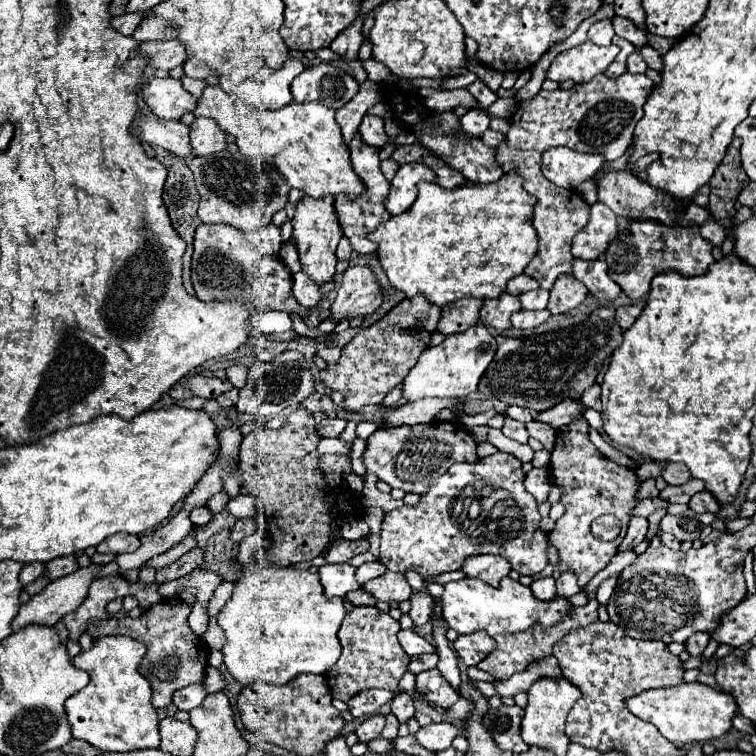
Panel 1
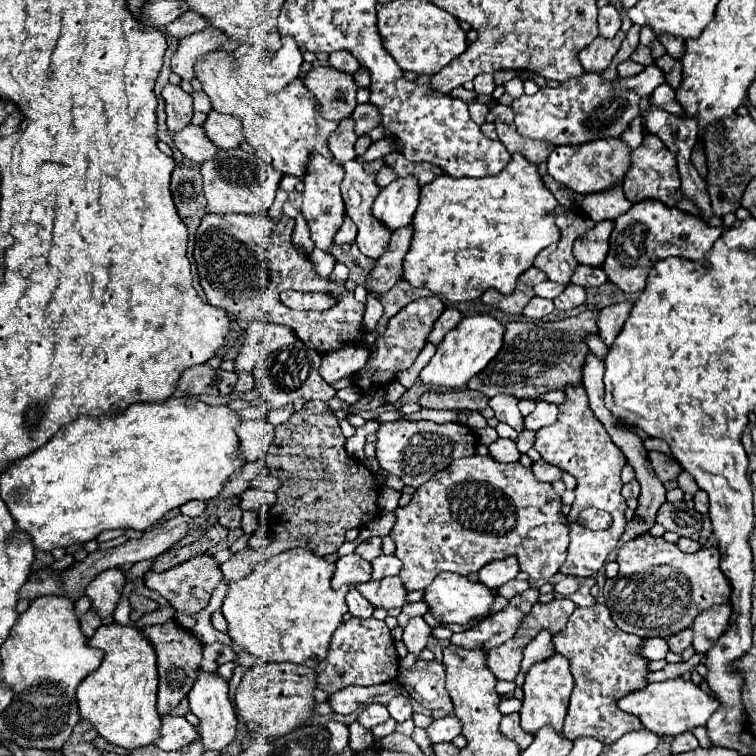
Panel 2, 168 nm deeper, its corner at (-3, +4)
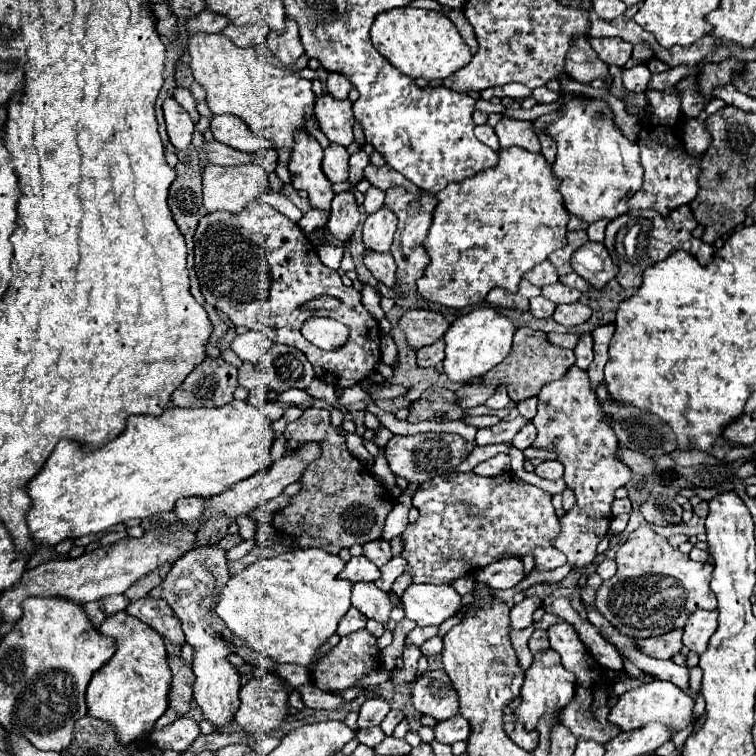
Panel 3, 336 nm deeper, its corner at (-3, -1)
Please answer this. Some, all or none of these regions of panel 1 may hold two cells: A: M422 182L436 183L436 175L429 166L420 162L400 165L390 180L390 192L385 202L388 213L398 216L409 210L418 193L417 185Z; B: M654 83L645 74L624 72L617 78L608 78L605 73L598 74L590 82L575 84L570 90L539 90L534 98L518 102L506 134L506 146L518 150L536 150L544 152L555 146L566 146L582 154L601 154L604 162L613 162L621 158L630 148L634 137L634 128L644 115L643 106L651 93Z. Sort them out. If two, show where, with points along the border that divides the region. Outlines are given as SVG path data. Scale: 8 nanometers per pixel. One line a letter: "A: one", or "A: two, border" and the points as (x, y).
A: one
B: one

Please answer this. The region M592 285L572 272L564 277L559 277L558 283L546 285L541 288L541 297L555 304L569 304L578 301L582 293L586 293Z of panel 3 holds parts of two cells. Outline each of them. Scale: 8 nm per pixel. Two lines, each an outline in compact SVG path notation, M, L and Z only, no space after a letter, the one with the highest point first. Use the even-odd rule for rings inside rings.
M576 272L564 275L564 277L559 277L559 280L564 283L564 285L578 289L578 291L581 291L582 293L586 293L586 291L592 288L592 285L588 283L588 281L585 281L583 277L580 277Z
M558 280L558 283L546 285L541 288L541 297L548 299L555 304L569 304L578 301L582 295L581 291L568 287Z

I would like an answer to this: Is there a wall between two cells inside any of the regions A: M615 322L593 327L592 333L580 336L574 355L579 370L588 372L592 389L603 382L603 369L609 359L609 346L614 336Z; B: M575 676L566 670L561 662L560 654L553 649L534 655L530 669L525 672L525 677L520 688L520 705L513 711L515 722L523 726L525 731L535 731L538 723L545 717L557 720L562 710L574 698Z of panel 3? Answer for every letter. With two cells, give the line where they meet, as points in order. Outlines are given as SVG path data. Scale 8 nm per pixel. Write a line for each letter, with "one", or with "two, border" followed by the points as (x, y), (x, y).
A: two, border (591, 333), (593, 358), (589, 364), (588, 372)
B: one

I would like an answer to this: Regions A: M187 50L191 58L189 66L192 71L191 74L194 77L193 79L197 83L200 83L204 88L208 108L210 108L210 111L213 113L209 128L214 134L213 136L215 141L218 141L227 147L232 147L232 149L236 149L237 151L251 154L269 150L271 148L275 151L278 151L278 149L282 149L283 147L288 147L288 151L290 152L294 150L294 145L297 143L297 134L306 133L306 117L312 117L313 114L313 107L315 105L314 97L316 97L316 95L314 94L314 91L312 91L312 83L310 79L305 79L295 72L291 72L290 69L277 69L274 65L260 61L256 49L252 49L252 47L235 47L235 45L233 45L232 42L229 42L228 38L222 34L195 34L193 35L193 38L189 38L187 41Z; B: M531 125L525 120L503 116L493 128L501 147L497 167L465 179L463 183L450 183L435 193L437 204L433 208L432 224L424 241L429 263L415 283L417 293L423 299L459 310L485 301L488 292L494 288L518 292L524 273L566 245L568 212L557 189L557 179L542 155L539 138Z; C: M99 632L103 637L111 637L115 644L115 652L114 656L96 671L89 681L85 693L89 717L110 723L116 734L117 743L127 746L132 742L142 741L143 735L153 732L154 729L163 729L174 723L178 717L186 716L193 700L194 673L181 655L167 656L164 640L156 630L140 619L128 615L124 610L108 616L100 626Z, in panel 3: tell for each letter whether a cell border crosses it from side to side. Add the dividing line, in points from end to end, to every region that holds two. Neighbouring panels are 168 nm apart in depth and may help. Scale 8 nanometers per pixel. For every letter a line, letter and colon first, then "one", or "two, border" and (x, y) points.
A: two, border (213, 115), (222, 113), (236, 114), (256, 136), (268, 141), (272, 147)
B: two, border (501, 149), (508, 149), (514, 145), (532, 152), (541, 153)
C: two, border (167, 656), (166, 662), (171, 673), (166, 696), (167, 706), (155, 721), (154, 728)

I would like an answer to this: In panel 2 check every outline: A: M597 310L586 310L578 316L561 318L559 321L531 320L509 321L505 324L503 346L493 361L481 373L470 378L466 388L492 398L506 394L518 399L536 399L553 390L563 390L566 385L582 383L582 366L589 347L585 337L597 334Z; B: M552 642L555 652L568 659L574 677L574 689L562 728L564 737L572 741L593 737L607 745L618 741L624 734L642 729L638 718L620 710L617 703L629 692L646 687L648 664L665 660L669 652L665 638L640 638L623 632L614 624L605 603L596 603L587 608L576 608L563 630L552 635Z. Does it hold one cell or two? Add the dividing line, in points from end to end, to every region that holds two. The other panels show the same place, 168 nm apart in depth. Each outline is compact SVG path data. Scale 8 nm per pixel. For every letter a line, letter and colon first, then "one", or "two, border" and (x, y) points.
A: one
B: two, border (643, 638), (637, 652), (649, 662)

